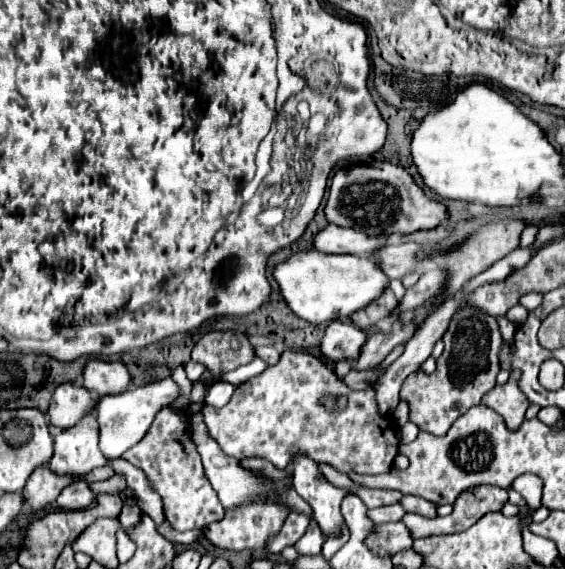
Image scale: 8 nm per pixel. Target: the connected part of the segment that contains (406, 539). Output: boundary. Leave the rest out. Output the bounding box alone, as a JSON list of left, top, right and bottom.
[370,521,412,553]

